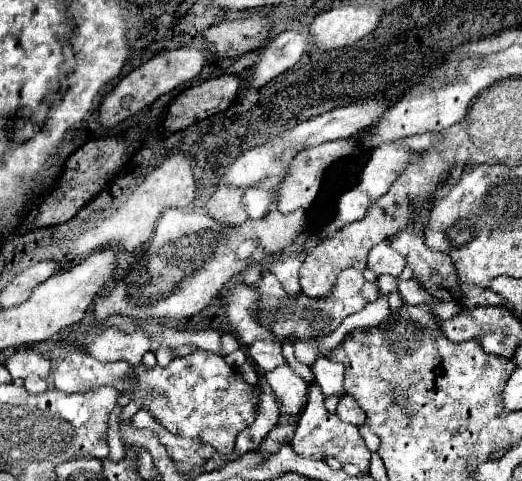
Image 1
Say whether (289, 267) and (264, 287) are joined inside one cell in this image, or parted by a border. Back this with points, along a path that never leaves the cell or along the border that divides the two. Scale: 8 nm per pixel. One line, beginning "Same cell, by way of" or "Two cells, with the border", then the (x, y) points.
Two cells, with the border (267, 268), (272, 273), (274, 273), (274, 275), (276, 275), (278, 281), (280, 281), (280, 283), (282, 284), (282, 287), (288, 292), (288, 296)

